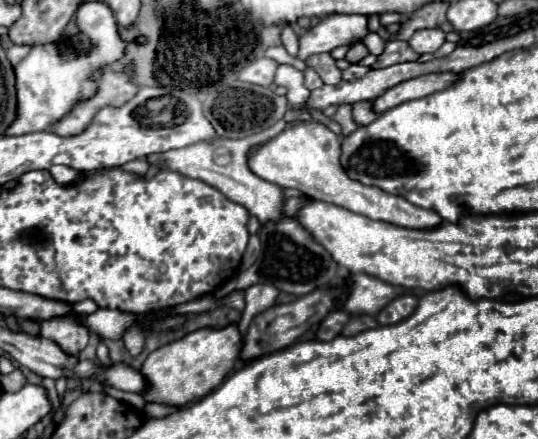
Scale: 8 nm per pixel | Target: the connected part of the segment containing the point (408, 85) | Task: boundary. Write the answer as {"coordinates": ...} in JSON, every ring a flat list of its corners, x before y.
{"coordinates":[[444,72,444,74,428,74,428,76,418,76,412,80,404,80,396,86,392,86,390,90,386,90,382,96,378,96,376,100,372,100,372,110,376,114,382,114,406,100,416,100,416,98,424,98,430,96,434,92,440,92,444,88,448,88,452,82,456,82,458,74,452,72]]}

